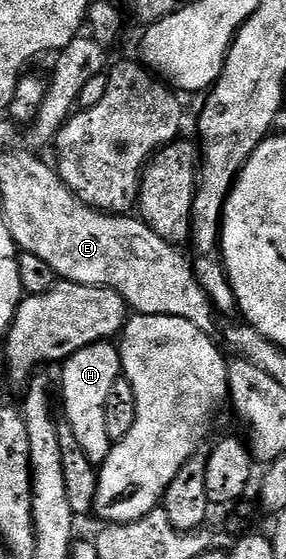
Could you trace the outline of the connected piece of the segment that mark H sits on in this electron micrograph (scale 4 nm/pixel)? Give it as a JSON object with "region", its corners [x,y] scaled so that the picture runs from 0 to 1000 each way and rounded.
{"region":[[[346,610],[336,617],[315,617],[297,621],[283,628],[252,631],[231,646],[217,648],[213,660],[220,660],[220,732],[213,725],[213,739],[227,744],[227,757],[255,771],[255,778],[269,778],[269,794],[283,798],[283,807],[297,807],[297,814],[311,814],[311,821],[336,835],[357,834],[364,821],[381,814],[395,791],[381,785],[381,771],[367,764],[367,721],[381,721],[381,698],[395,694],[395,685],[423,673],[423,662],[430,657],[430,646],[416,640],[413,623],[399,615]]]}

